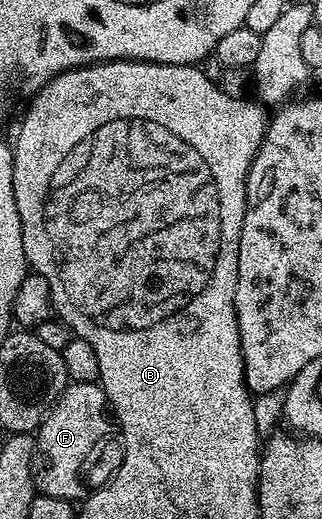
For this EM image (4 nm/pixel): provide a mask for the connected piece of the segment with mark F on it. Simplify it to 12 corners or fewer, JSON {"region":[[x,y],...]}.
{"region":[[68,384],[35,437],[39,493],[84,496],[107,433],[102,385]]}

